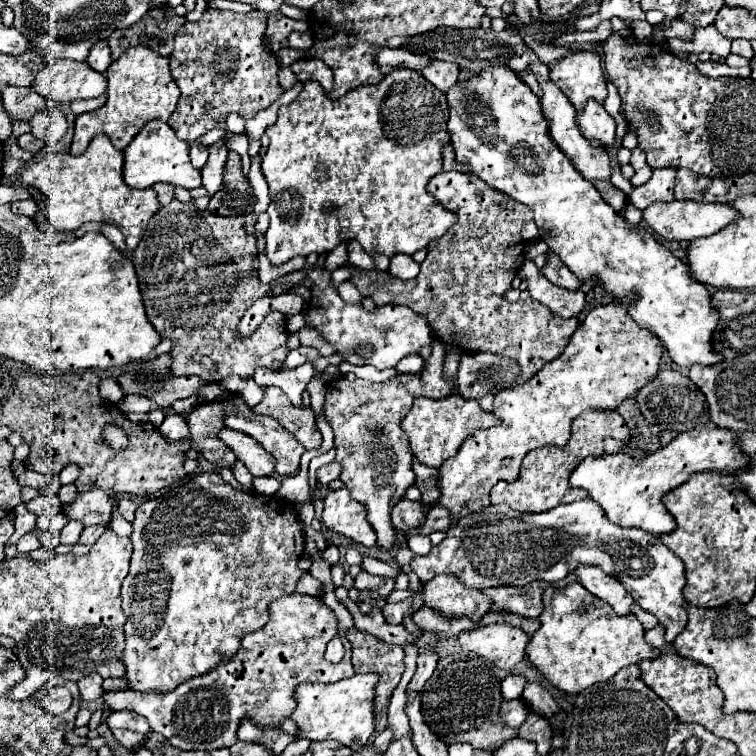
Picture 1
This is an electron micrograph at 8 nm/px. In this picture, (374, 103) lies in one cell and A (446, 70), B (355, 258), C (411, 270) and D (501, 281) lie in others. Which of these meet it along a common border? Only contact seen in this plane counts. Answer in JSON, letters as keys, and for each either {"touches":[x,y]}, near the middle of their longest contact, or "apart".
{"A":{"touches":[431,83]},"B":{"touches":[361,246]},"C":{"touches":[401,253]},"D":{"touches":[440,205]}}

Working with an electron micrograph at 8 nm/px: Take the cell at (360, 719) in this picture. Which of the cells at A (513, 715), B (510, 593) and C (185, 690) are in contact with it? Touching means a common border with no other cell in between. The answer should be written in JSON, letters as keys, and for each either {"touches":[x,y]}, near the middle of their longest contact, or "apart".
{"A":"apart","B":"apart","C":{"touches":[313,682]}}

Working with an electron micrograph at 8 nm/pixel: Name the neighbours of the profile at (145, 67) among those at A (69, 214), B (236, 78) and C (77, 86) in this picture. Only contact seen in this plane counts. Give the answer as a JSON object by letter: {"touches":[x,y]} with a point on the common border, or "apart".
{"A":{"touches":[92,139]},"B":{"touches":[176,85]},"C":{"touches":[106,82]}}

